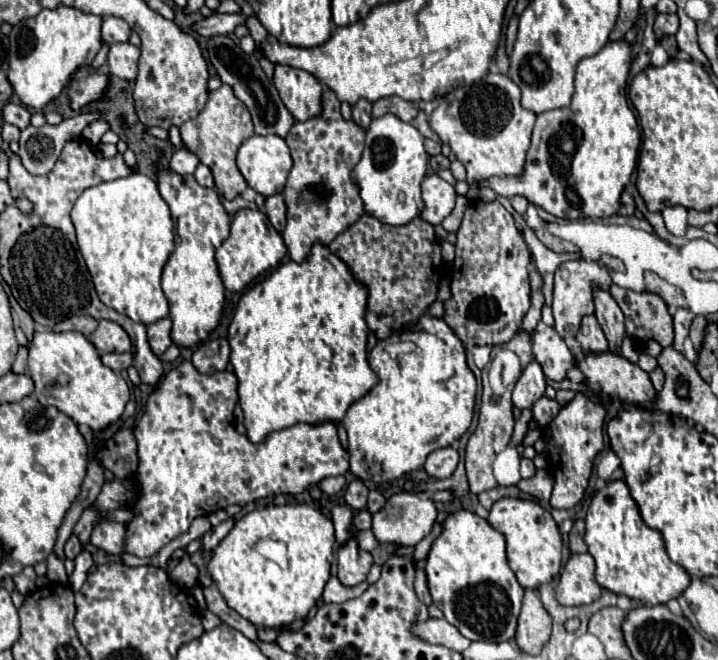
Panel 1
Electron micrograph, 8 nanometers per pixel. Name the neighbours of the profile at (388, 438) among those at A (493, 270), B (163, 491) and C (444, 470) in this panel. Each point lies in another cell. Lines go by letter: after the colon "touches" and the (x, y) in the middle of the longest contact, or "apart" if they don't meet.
A: touches (454, 333)
B: touches (349, 456)
C: touches (432, 451)

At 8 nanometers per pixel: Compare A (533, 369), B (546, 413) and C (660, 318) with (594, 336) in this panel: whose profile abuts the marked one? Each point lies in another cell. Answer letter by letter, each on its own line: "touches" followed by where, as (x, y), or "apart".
A: apart
B: apart
C: apart

